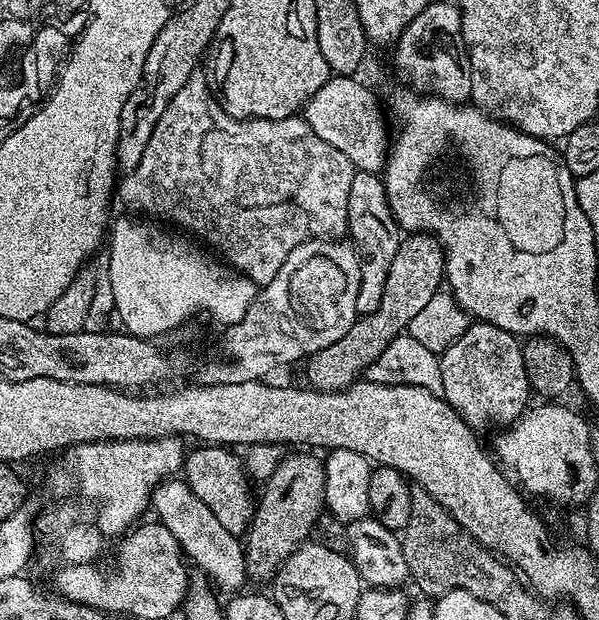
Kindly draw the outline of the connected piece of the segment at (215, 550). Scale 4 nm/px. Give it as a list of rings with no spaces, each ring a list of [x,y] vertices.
[[[172,478],[164,480],[151,491],[150,507],[155,508],[158,523],[164,524],[177,538],[177,542],[183,548],[186,557],[199,566],[203,572],[202,575],[207,577],[213,584],[219,586],[220,593],[235,594],[240,591],[239,588],[243,583],[248,583],[247,575],[247,553],[245,544],[240,537],[229,534],[221,522],[217,522],[217,517],[210,512],[209,506],[193,494],[193,490],[187,484],[186,479]]]

